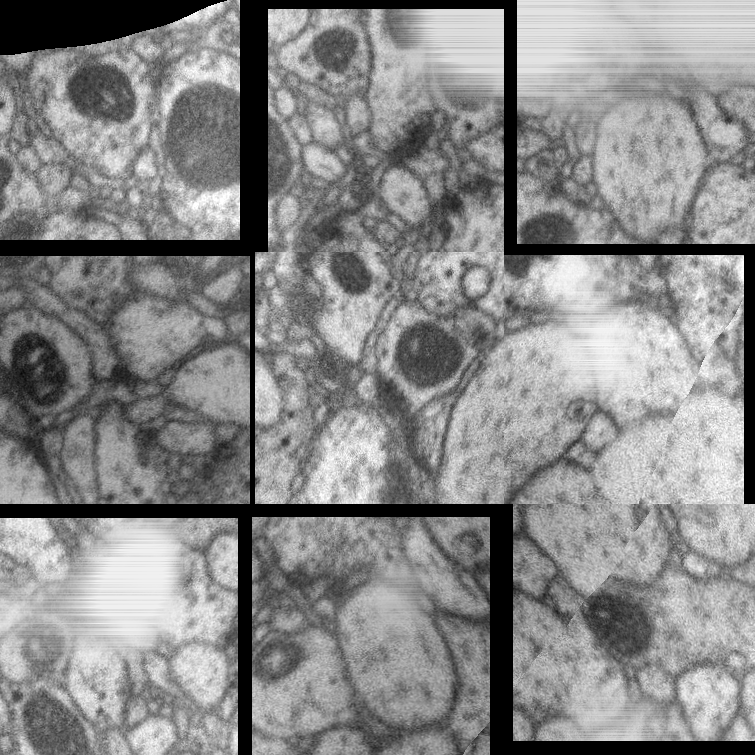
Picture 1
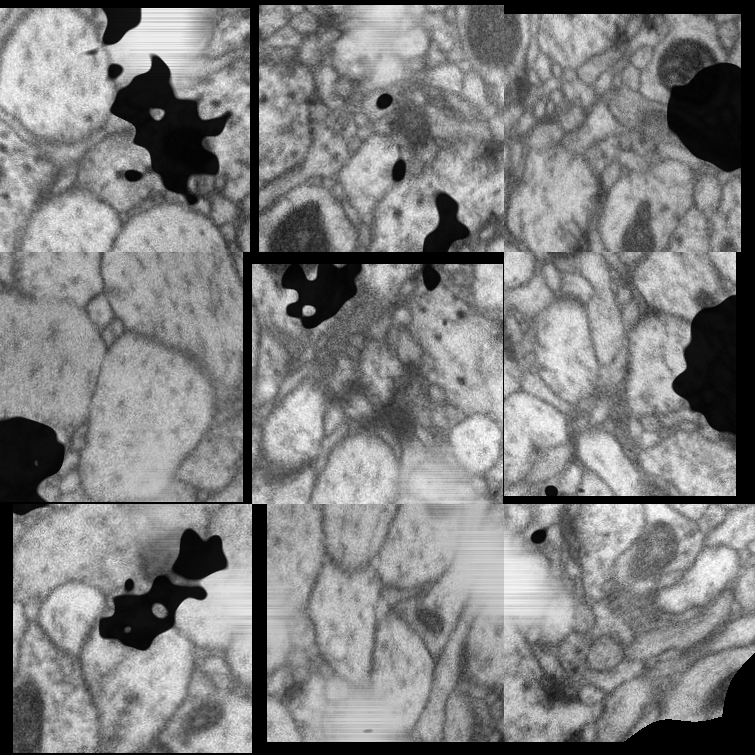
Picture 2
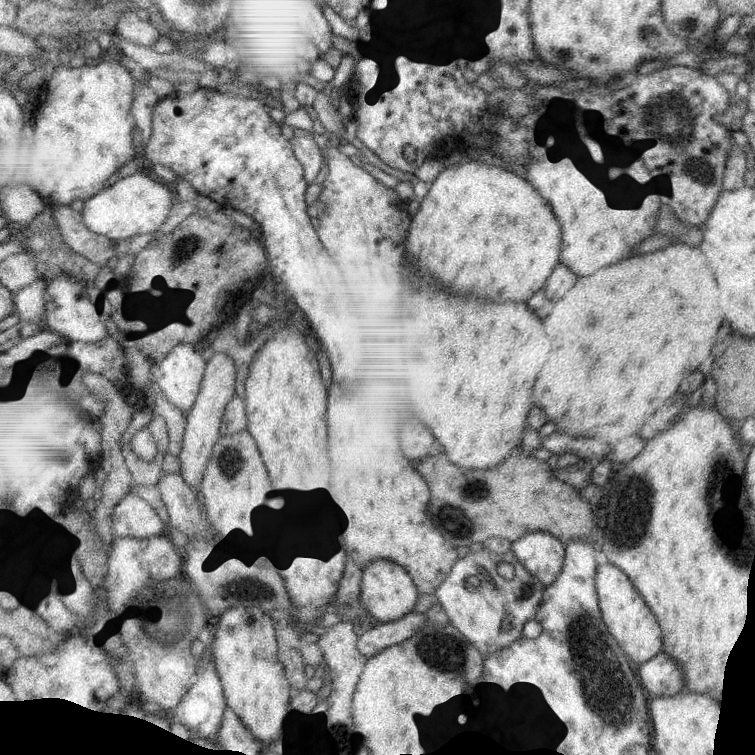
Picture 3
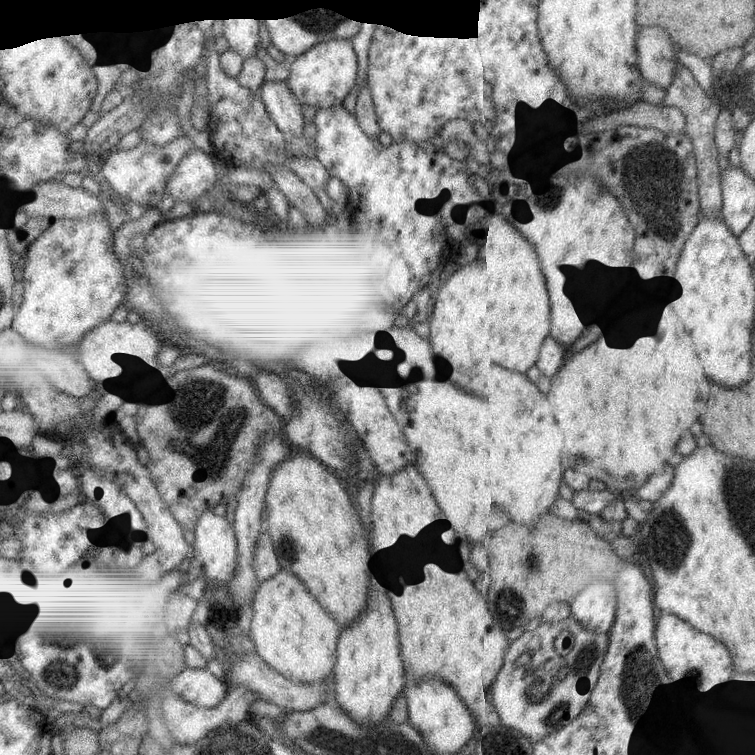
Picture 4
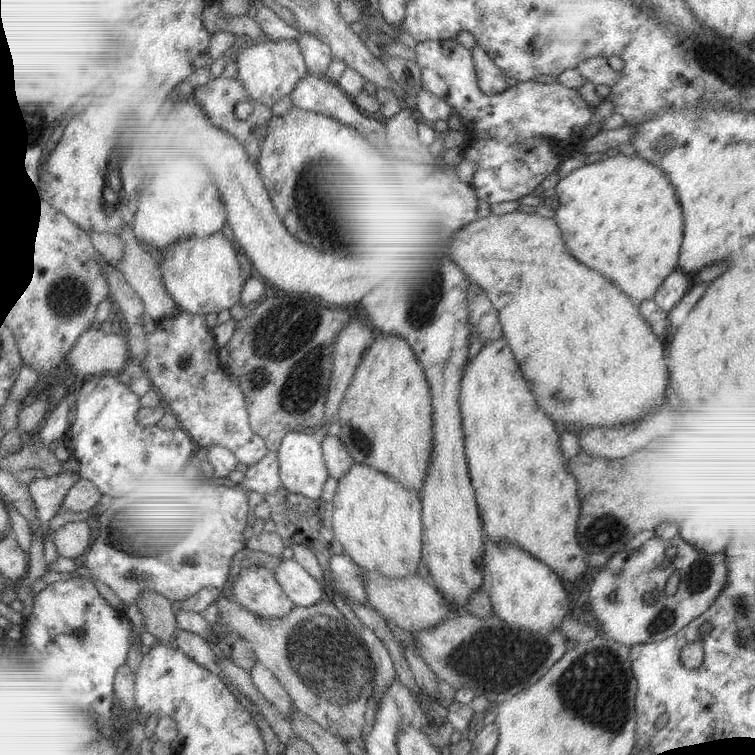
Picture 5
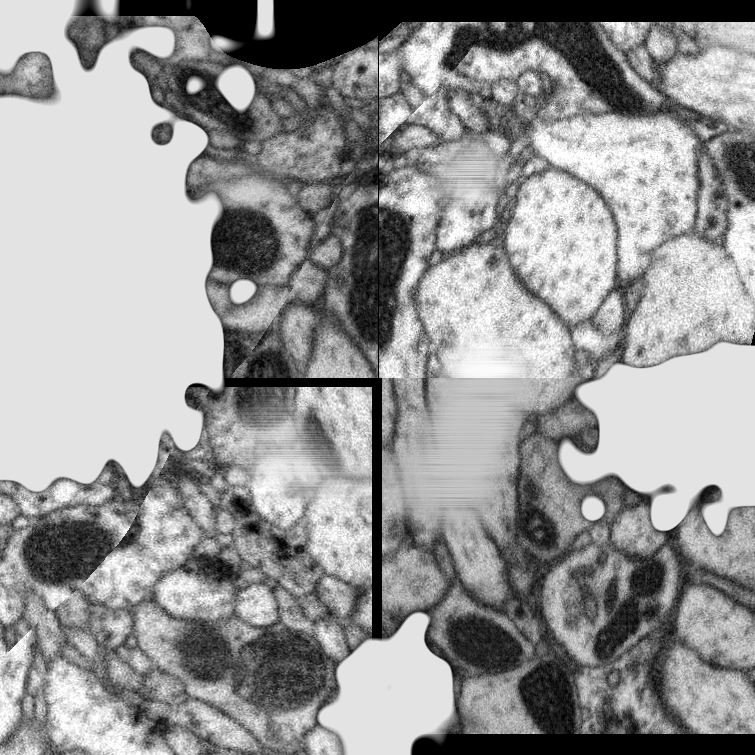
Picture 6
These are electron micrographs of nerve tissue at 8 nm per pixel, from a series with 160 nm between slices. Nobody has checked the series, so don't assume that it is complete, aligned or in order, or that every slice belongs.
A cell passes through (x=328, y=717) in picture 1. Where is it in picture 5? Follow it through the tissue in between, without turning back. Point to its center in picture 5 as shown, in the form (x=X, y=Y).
(x=376, y=524)

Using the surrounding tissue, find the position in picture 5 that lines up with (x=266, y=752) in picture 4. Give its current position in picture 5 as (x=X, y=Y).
(x=363, y=656)

